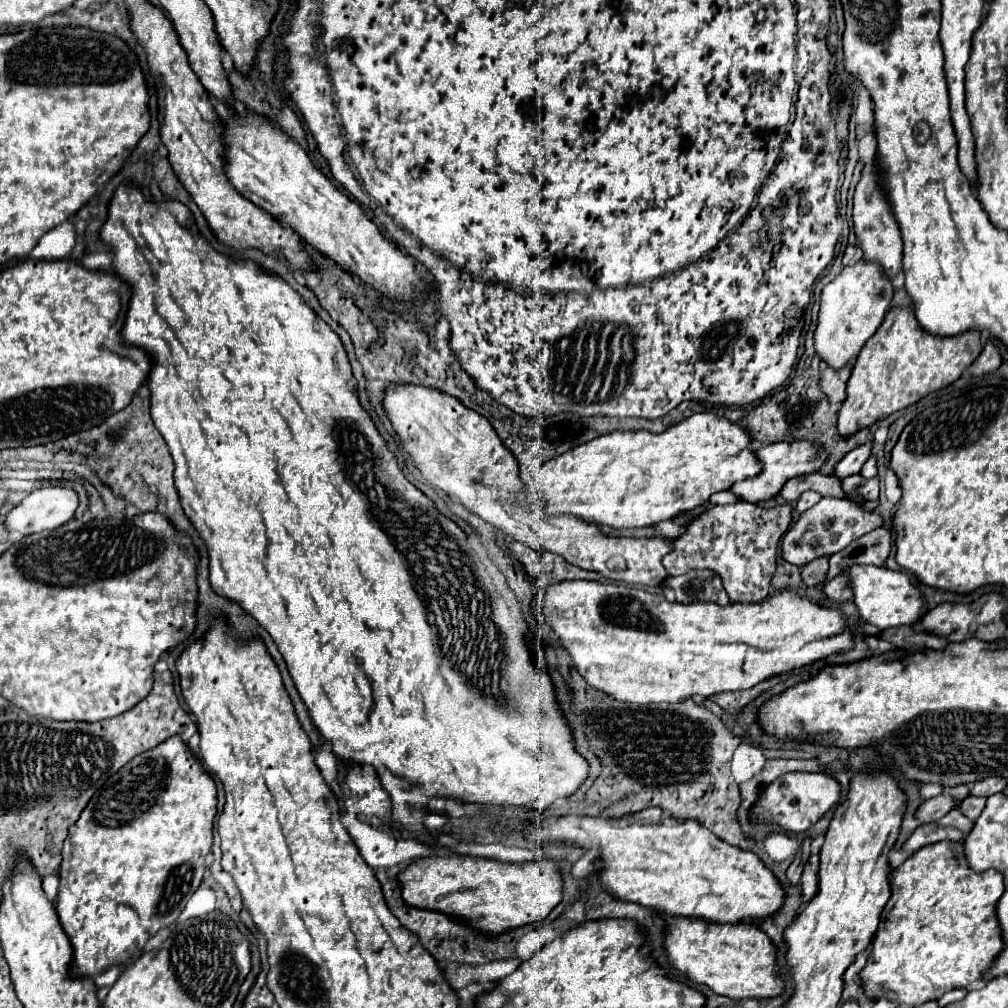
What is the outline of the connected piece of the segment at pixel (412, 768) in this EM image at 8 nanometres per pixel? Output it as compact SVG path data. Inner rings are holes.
M125 181L115 191L115 195L113 195L113 199L109 203L107 221L101 227L99 237L101 237L103 245L113 251L111 271L121 281L125 281L129 285L129 289L131 289L129 309L127 309L127 317L125 317L125 323L123 323L123 329L121 329L121 341L125 345L135 345L135 347L145 349L149 353L149 357L151 357L151 371L149 371L149 377L147 377L147 387L151 391L151 417L153 417L153 423L155 423L157 431L163 435L163 439L167 441L167 447L171 451L171 457L173 457L173 463L175 463L175 487L179 491L181 505L183 505L187 517L191 519L191 523L195 525L195 529L199 531L201 539L207 545L207 551L209 551L209 571L211 571L211 577L209 577L211 579L211 587L219 595L225 595L229 599L239 601L241 607L245 611L249 611L269 631L269 635L275 639L275 643L277 643L277 647L279 647L279 651L281 651L281 655L283 655L283 659L285 659L285 663L289 667L293 683L295 683L301 699L305 701L305 705L309 709L309 717L313 719L313 723L319 729L319 733L325 739L333 741L335 755L341 761L355 761L355 763L361 763L361 765L367 763L367 765L373 765L377 769L377 775L379 775L383 787L389 791L389 795L393 799L393 819L401 823L401 829L407 829L417 839L423 839L429 833L425 829L425 825L423 825L423 811L429 811L429 807L423 807L423 801L427 797L433 797L433 795L437 795L437 797L453 797L453 799L473 801L473 803L525 805L525 807L533 807L539 813L543 813L547 807L551 807L551 803L557 797L571 795L583 783L583 779L587 777L589 765L587 765L587 761L581 755L575 753L571 731L569 731L569 727L567 727L561 711L557 709L557 701L555 701L551 679L547 675L547 667L545 665L543 667L535 667L533 665L533 655L527 651L527 647L523 643L523 627L519 623L513 623L513 619L509 615L509 609L507 609L505 601L495 593L495 589L491 585L491 577L487 575L483 563L479 561L479 557L475 553L471 553L471 549L467 545L467 535L451 519L447 519L445 515L441 515L435 509L433 501L427 499L415 485L411 485L405 479L405 475L399 471L397 459L391 455L391 451L387 449L385 441L377 433L371 417L367 415L367 411L357 401L357 381L355 381L355 377L351 373L351 365L349 365L349 359L347 359L347 353L343 349L341 339L329 329L329 325L303 301L303 297L285 279L281 279L275 273L263 271L253 261L235 261L229 255L223 255L223 253L215 251L211 247L211 243L201 235L201 231L197 229L197 225L193 221L191 211L183 203L179 203L175 199L163 199L159 203L155 199L147 199L145 193L143 193L143 189L139 185L135 185L133 181ZM409 803L415 807L413 811L409 809Z

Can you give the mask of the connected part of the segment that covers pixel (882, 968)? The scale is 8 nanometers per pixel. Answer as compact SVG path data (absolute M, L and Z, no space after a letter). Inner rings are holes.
M939 841L921 847L903 865L891 869L891 899L885 907L883 919L871 943L869 961L859 973L865 995L869 999L889 999L897 1005L915 1007L919 1003L939 999L943 993L981 979L981 973L991 965L995 955L1003 949L1001 929L995 917L997 899L1003 895L1003 875L999 871L975 873L969 869L963 847L957 849L949 841Z

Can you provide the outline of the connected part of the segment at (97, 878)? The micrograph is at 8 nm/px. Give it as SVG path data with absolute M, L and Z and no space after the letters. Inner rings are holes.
M169 737L161 745L133 757L91 797L81 817L69 827L55 901L59 921L73 947L71 977L93 979L113 965L123 965L139 955L159 929L177 921L185 903L201 885L205 859L213 843L215 813L215 783L179 737Z

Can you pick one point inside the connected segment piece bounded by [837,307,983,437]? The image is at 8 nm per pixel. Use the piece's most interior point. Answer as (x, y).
(901, 363)

